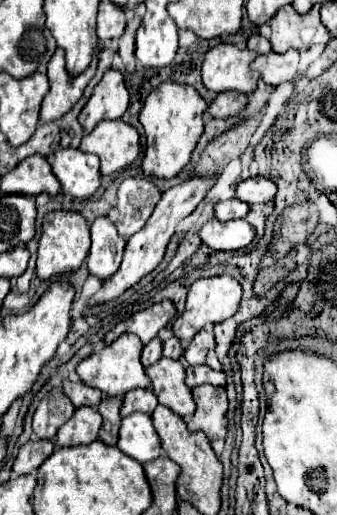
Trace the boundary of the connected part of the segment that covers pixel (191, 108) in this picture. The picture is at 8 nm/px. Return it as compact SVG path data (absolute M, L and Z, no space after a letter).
M164 81L148 93L140 111L140 123L146 135L146 149L142 157L142 169L146 175L170 179L190 163L190 155L204 131L202 113L206 111L206 107L208 105L200 97L200 93L186 83Z

